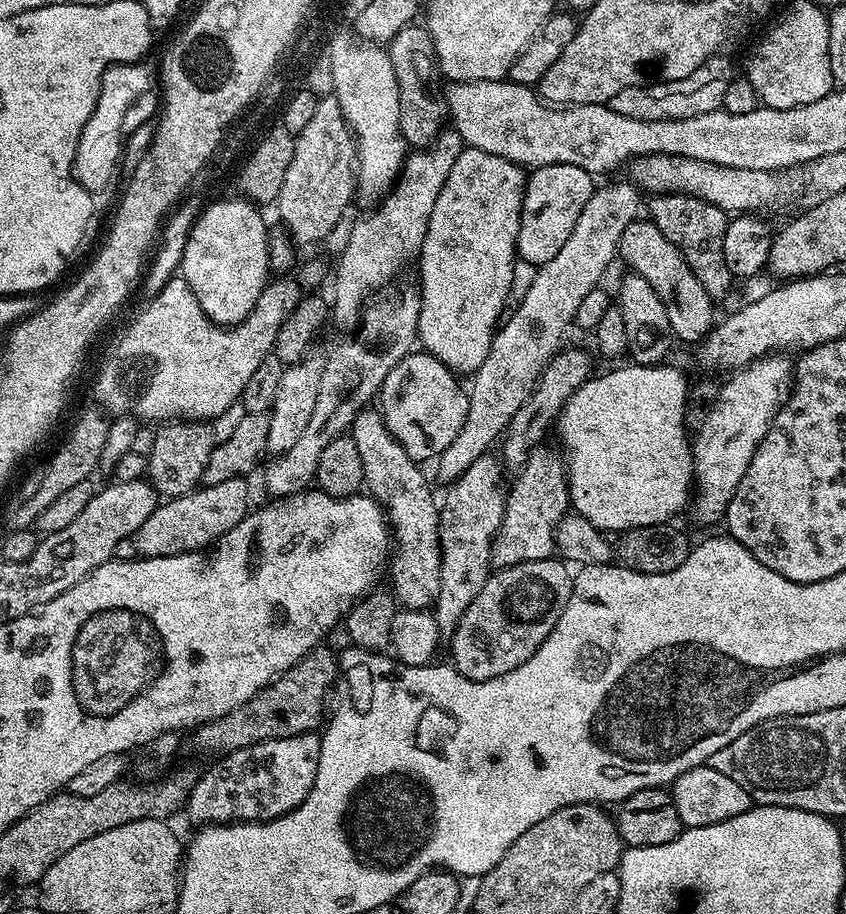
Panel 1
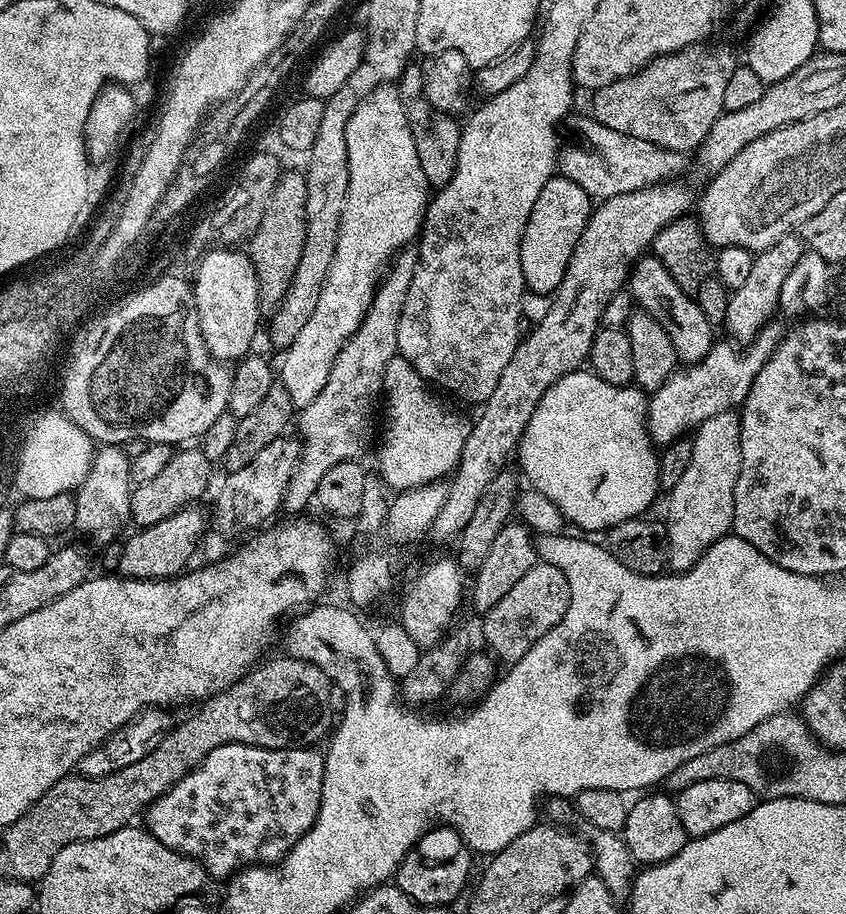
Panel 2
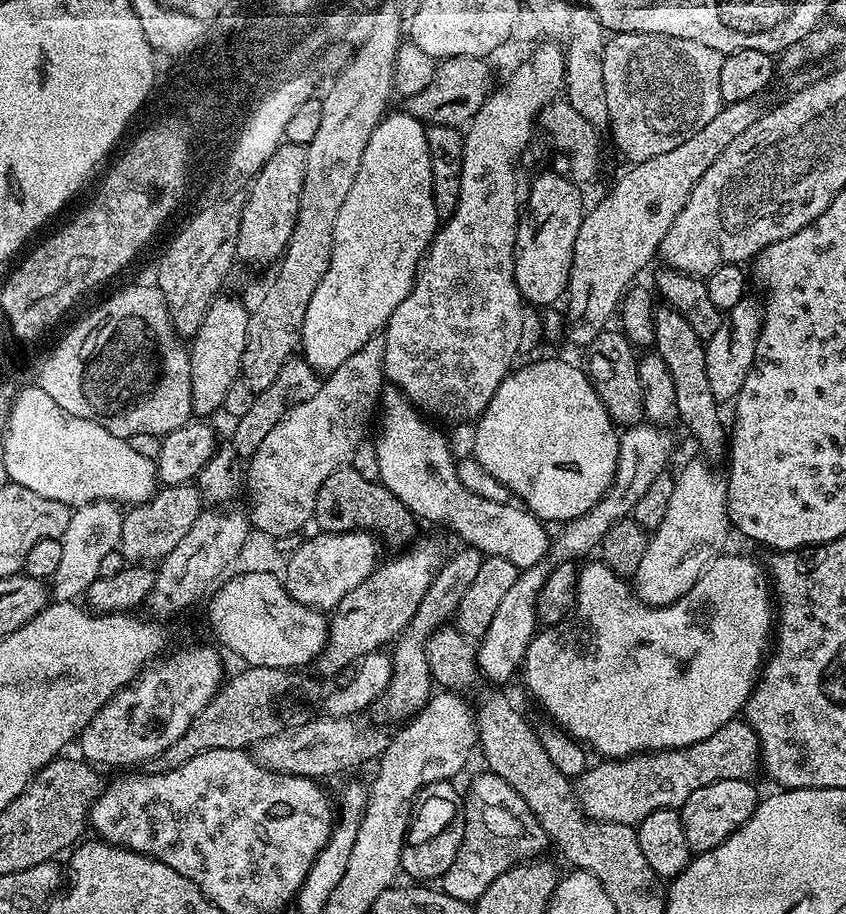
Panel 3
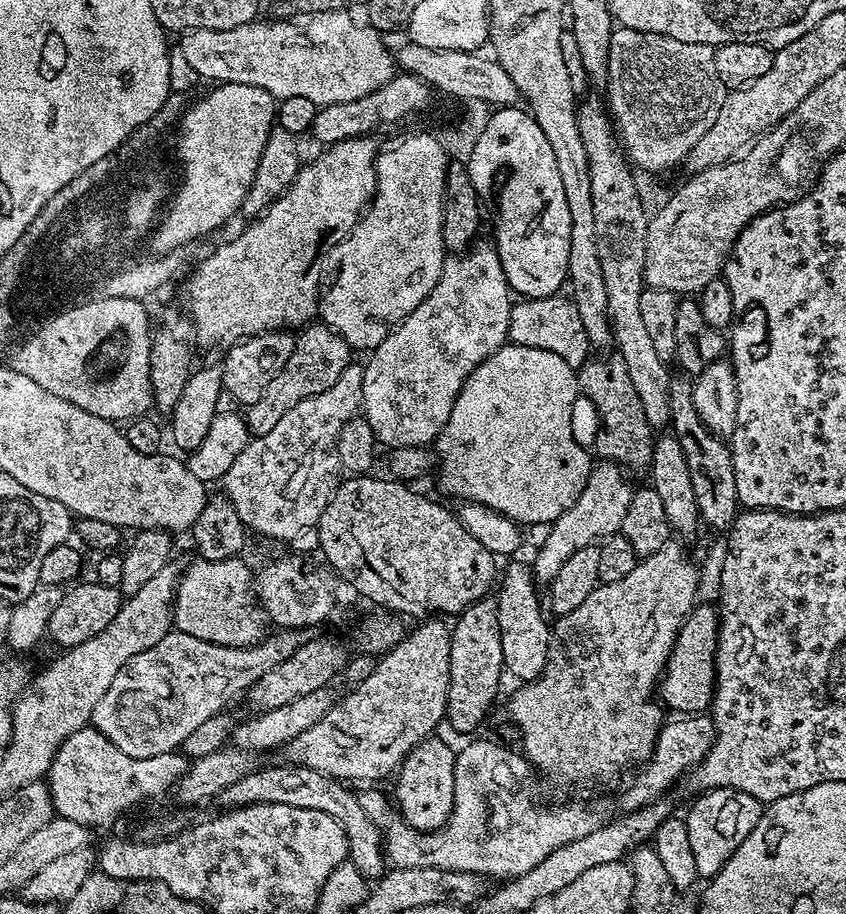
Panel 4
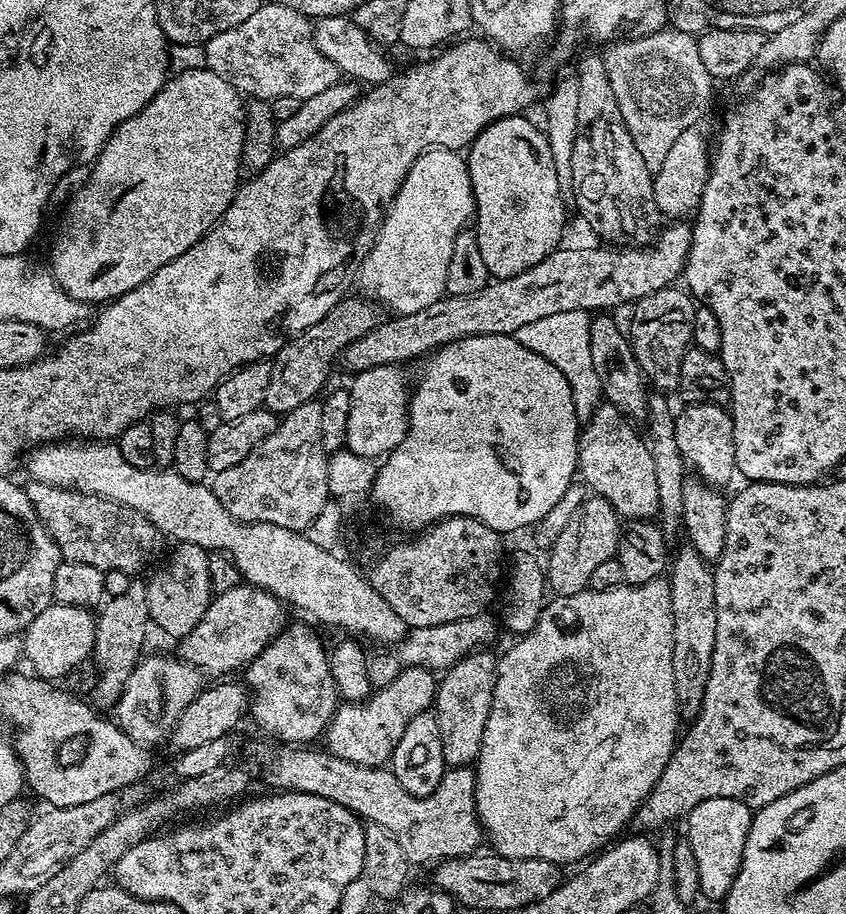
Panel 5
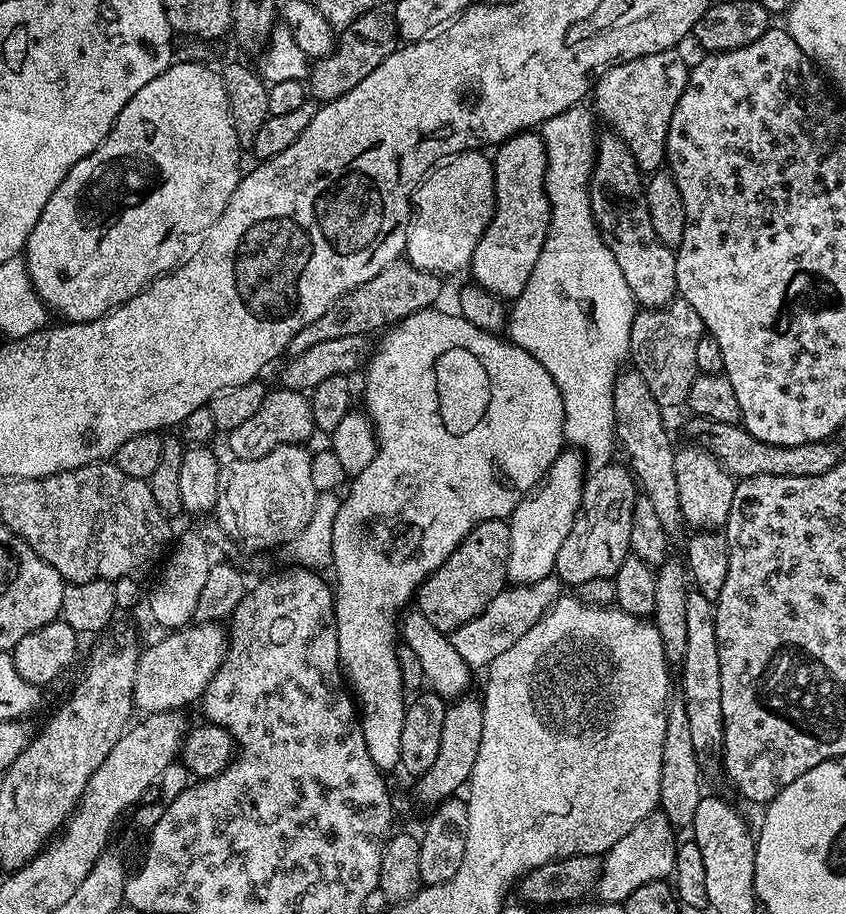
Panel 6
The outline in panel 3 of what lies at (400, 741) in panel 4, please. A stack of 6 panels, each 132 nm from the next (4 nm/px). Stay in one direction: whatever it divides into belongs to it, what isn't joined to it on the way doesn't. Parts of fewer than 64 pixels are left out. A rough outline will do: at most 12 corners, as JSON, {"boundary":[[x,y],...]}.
{"boundary":[[460,546],[396,637],[386,719],[407,722],[434,692],[426,654],[455,617],[484,553]]}

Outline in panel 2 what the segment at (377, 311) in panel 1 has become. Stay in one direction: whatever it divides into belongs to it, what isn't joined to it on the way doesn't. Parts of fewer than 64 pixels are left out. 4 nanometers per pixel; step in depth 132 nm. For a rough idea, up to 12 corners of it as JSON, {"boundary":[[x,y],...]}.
{"boundary":[[285,434],[225,475],[222,531],[251,533],[281,511],[302,455]]}

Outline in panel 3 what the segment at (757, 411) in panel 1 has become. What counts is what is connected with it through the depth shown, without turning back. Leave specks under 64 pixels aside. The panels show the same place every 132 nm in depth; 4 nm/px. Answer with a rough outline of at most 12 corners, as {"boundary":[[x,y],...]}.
{"boundary":[[704,458],[674,476],[634,577],[643,603],[692,589],[730,533],[728,482]]}

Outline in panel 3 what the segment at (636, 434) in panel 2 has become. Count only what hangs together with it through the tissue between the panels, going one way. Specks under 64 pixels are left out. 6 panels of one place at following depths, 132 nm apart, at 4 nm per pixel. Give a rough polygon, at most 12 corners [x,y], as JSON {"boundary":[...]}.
{"boundary":[[583,367],[509,372],[470,452],[539,520],[589,512],[620,432]]}

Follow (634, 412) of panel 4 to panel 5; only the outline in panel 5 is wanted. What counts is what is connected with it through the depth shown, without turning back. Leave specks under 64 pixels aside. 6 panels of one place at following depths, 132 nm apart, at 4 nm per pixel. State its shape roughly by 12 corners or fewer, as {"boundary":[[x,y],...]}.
{"boundary":[[602,402],[581,427],[579,479],[625,521],[659,510],[641,429]]}

